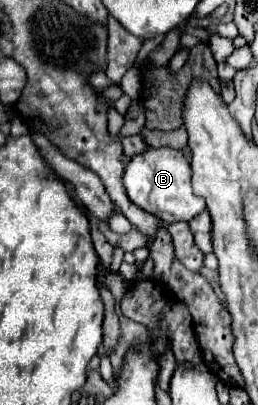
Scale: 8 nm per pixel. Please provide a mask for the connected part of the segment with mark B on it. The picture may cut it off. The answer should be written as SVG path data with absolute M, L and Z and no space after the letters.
M149 146L145 152L129 158L125 164L123 184L127 190L127 196L133 204L137 204L141 210L157 216L163 222L177 222L185 220L189 222L199 212L205 210L203 200L195 198L191 192L191 166L187 164L187 158L183 152L173 148L153 148Z

